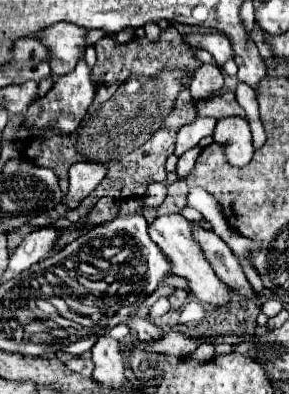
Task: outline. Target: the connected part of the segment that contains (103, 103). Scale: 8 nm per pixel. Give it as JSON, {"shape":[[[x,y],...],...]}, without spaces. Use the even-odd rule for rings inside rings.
{"shape":[[[173,26],[161,32],[159,42],[149,42],[147,38],[133,38],[127,44],[119,44],[111,36],[107,36],[95,44],[95,50],[97,64],[93,68],[93,80],[97,82],[97,86],[105,86],[97,88],[97,92],[105,90],[105,94],[95,96],[95,104],[91,106],[91,110],[97,108],[97,112],[89,112],[85,116],[79,128],[81,132],[77,130],[75,136],[57,136],[53,132],[45,132],[45,136],[27,142],[23,150],[23,156],[33,164],[53,168],[59,174],[59,180],[61,172],[67,172],[69,166],[81,158],[81,154],[75,150],[77,140],[81,140],[83,152],[97,152],[93,156],[83,154],[83,160],[103,162],[107,164],[109,172],[99,190],[95,190],[79,204],[79,216],[89,214],[89,210],[101,196],[111,196],[115,200],[127,200],[135,196],[141,198],[149,182],[165,180],[165,160],[175,152],[177,130],[197,118],[195,106],[189,96],[189,80],[193,72],[203,64],[195,56],[197,48],[185,44],[185,38]],[[169,78],[175,78],[173,106],[169,106]],[[177,84],[181,84],[181,92],[177,92]]]}

